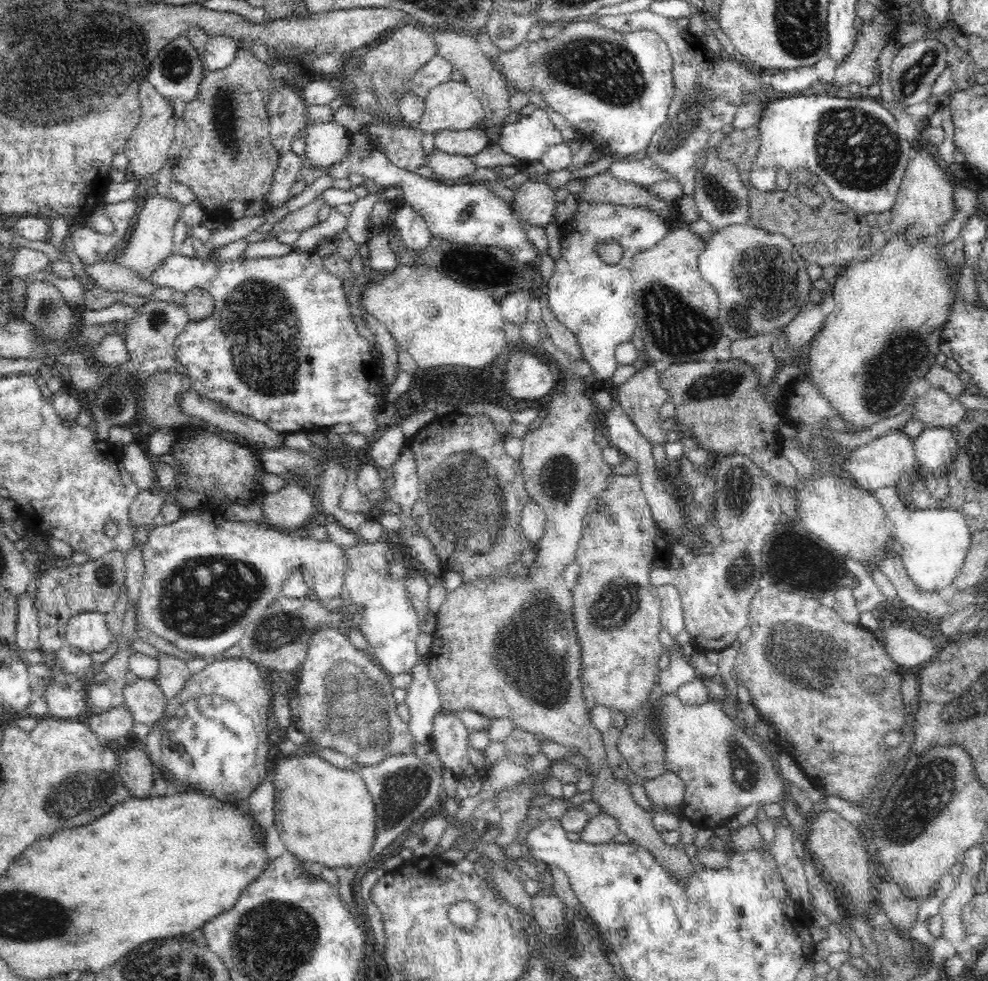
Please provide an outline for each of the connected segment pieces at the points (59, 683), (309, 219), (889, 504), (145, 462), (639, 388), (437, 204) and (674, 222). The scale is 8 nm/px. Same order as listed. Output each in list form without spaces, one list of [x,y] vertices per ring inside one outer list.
[[[43,652],[42,663],[52,669],[50,684],[46,688],[44,700],[49,707],[48,716],[54,719],[77,719],[87,710],[87,683],[82,683],[82,675],[74,676],[55,666],[55,652]]]
[[[321,194],[302,208],[293,212],[290,211],[272,226],[272,229],[265,234],[265,238],[277,238],[280,232],[290,232],[290,230],[303,232],[315,226],[318,222],[318,212],[320,212],[320,208],[324,203],[324,197]]]
[[[896,485],[884,486],[873,491],[873,495],[881,502],[889,516],[895,537],[902,545],[901,558],[907,576],[920,590],[940,592],[952,585],[968,556],[972,544],[972,532],[961,512],[952,508],[918,509],[904,508],[898,499]]]
[[[135,442],[120,447],[120,451],[122,463],[126,471],[132,475],[132,479],[136,481],[138,489],[149,490],[152,483],[156,484],[157,480],[152,467],[154,459],[150,459],[149,455],[144,453],[142,446]]]
[[[650,364],[617,386],[621,407],[635,422],[638,431],[652,444],[664,446],[667,434],[663,431],[659,412],[668,401],[667,392],[659,381],[659,372]]]
[[[376,148],[367,157],[364,155],[363,159],[360,158],[360,153],[346,153],[344,158],[331,166],[328,174],[337,179],[348,178],[351,172],[357,172],[366,180],[370,180],[374,189],[386,189],[399,185],[406,203],[422,215],[434,238],[460,244],[496,246],[508,252],[514,260],[522,264],[532,262],[539,255],[536,245],[528,239],[525,226],[518,219],[518,213],[510,206],[510,203],[495,195],[494,190],[484,181],[482,184],[446,185],[430,181],[418,173],[401,169],[385,153]]]
[[[610,169],[599,174],[586,177],[584,190],[578,194],[578,198],[584,202],[599,202],[600,204],[623,204],[628,208],[647,208],[657,212],[662,220],[665,220],[670,229],[682,227],[685,223],[678,219],[678,202],[666,203],[666,201],[652,195],[646,187],[634,185],[633,182],[618,180]]]

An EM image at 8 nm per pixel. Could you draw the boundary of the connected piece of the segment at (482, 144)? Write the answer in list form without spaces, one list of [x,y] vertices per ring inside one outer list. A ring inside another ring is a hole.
[[[483,127],[463,131],[442,130],[433,135],[436,148],[451,155],[474,156],[492,144]]]

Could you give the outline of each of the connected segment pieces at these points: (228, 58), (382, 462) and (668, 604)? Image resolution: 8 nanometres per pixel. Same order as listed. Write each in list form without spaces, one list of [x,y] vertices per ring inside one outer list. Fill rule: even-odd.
[[[225,34],[209,35],[206,50],[202,54],[202,62],[206,71],[215,71],[226,68],[240,50],[237,42]]]
[[[396,423],[380,430],[371,441],[370,458],[372,463],[385,471],[390,469],[407,445],[408,438]]]
[[[664,585],[657,592],[661,598],[661,629],[675,639],[684,626],[679,590],[675,586]]]

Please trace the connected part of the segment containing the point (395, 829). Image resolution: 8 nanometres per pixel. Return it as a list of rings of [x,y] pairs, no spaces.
[[[317,743],[316,745],[321,748],[321,751],[319,752],[319,754],[312,754],[312,755],[318,755],[322,757],[324,760],[328,761],[328,763],[330,763],[330,765],[334,766],[335,768],[338,768],[341,770],[350,770],[351,772],[358,773],[359,776],[365,781],[368,791],[370,791],[370,795],[373,797],[373,800],[376,806],[376,815],[377,815],[376,816],[377,834],[376,834],[376,841],[375,841],[374,847],[372,848],[372,851],[370,854],[371,858],[375,857],[376,855],[381,854],[381,852],[387,846],[389,846],[392,842],[394,842],[394,840],[396,840],[396,838],[398,838],[398,836],[400,836],[402,832],[406,832],[406,830],[408,830],[408,826],[410,826],[410,824],[414,824],[414,822],[416,822],[416,820],[418,820],[418,818],[420,818],[420,816],[422,816],[422,814],[424,814],[426,810],[428,811],[428,808],[430,808],[430,806],[432,806],[432,804],[434,804],[436,800],[438,800],[438,795],[441,795],[443,792],[441,776],[438,773],[434,772],[434,768],[432,768],[430,764],[424,763],[424,761],[419,759],[418,756],[415,754],[390,755],[390,756],[387,756],[384,760],[381,760],[378,764],[370,766],[370,765],[361,765],[360,763],[356,763],[356,761],[352,760],[352,758],[350,758],[350,756],[348,756],[347,754],[338,752],[337,750],[334,750],[332,748],[323,748],[322,746],[319,746]]]

